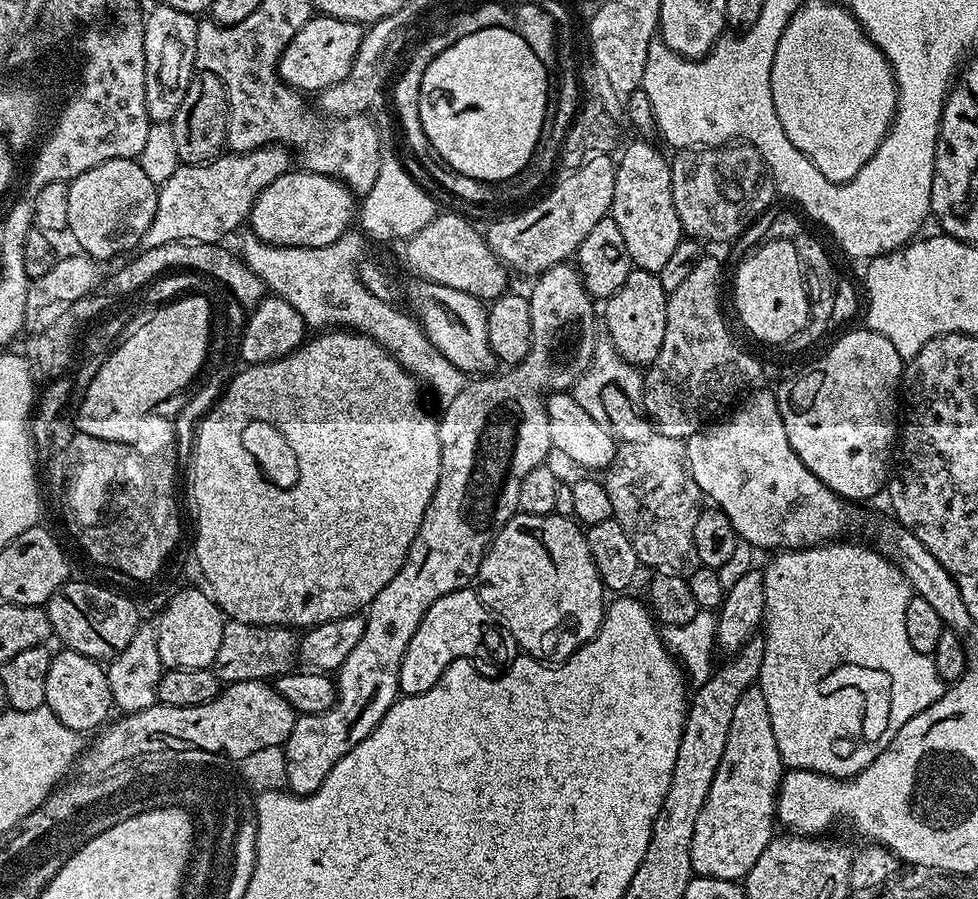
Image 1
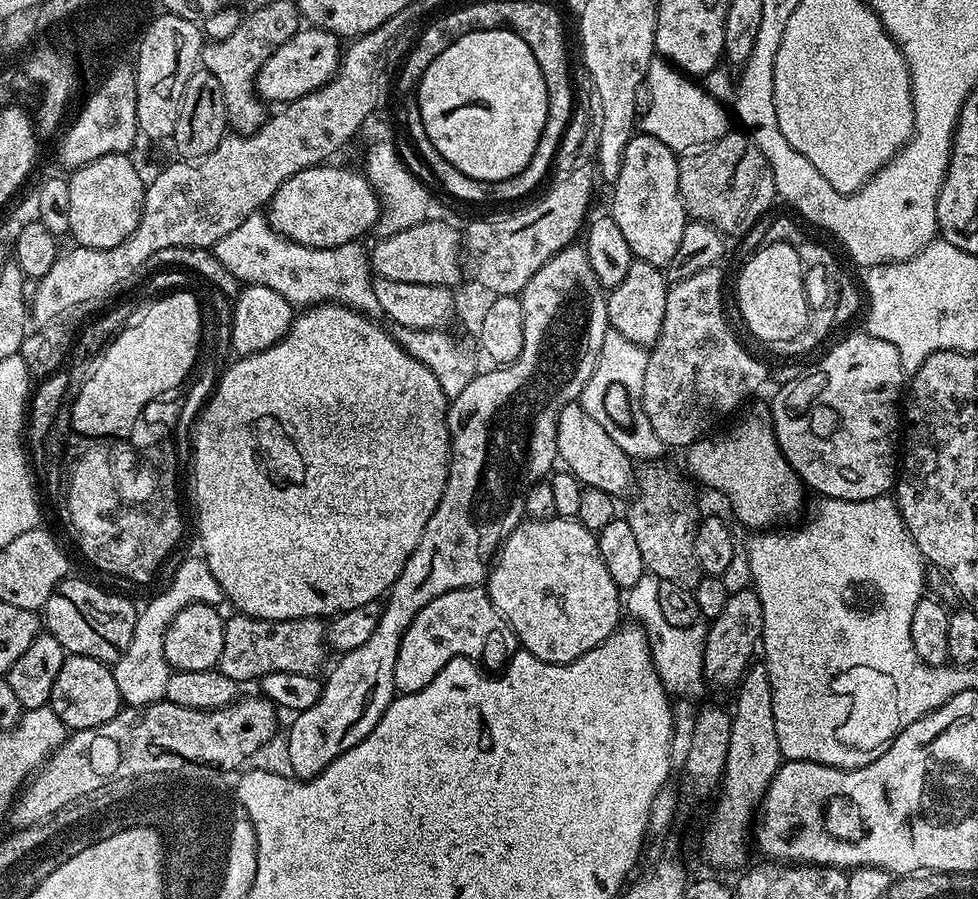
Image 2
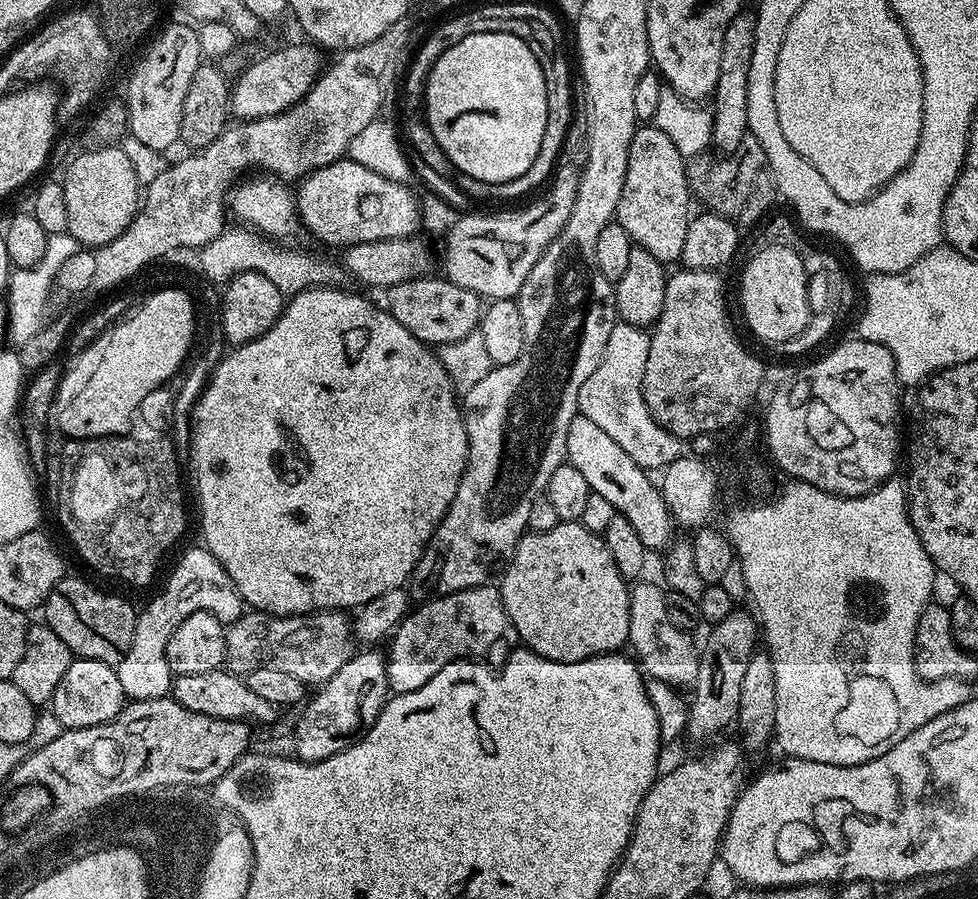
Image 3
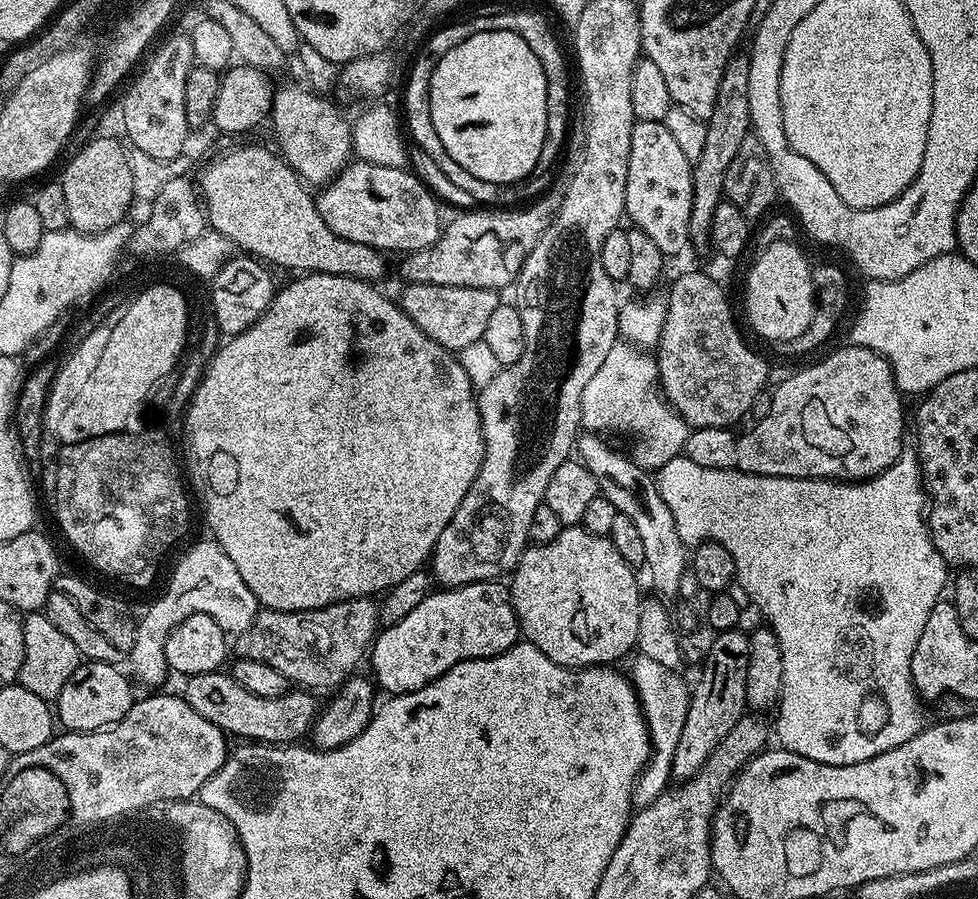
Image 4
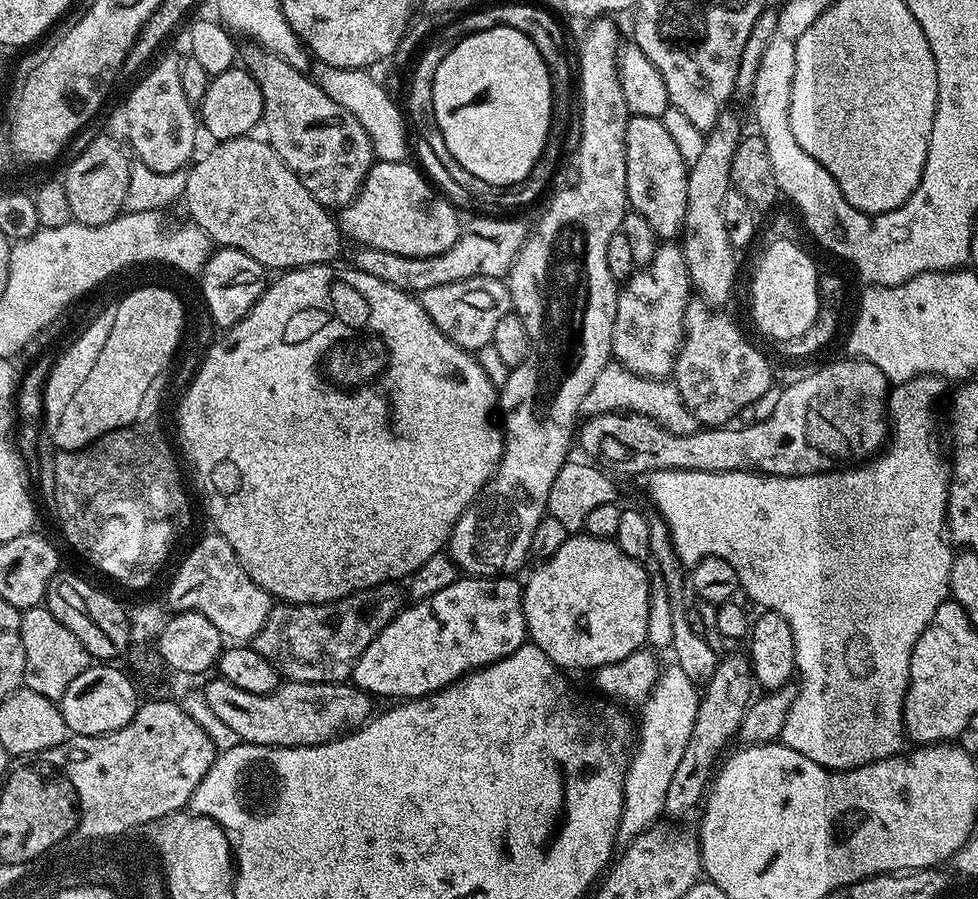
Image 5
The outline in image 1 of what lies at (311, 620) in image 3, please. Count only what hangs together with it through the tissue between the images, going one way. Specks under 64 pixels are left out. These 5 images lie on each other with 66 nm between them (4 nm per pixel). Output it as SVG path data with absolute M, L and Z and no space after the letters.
M228 620L222 630L222 646L218 646L214 671L216 677L225 685L247 680L268 682L284 675L297 663L297 660L298 636L291 627Z

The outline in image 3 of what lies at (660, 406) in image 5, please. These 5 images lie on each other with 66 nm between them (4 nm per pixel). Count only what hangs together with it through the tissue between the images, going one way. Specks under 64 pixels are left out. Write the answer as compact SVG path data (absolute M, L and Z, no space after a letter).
M618 322L610 330L610 342L606 342L606 350L594 374L590 374L590 378L582 382L582 390L578 390L579 415L590 418L594 426L599 426L604 433L610 434L610 438L614 438L614 442L618 442L618 446L622 446L622 450L626 450L626 454L634 458L637 466L645 470L658 467L660 460L662 463L659 468L661 465L672 464L682 447L680 437L670 434L658 424L648 408L641 407L640 412L628 412L627 406L620 404L620 400L632 400L635 396L637 399L637 389L635 392L634 389L628 388L628 384L634 383L635 380L637 383L641 379L642 366L649 354L649 333L632 324Z

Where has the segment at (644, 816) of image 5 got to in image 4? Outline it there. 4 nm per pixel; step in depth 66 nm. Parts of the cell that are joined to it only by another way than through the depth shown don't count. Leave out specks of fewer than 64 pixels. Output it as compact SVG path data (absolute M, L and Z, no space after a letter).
M639 654L633 655L630 679L635 687L636 696L640 699L640 711L644 714L644 722L648 725L648 742L650 751L648 762L636 780L636 788L632 791L632 799L643 806L654 802L661 792L669 787L672 780L672 763L674 750L678 746L678 737L682 734L682 726L686 726L686 710L690 699L690 688L684 685L679 671L672 671L659 662Z

